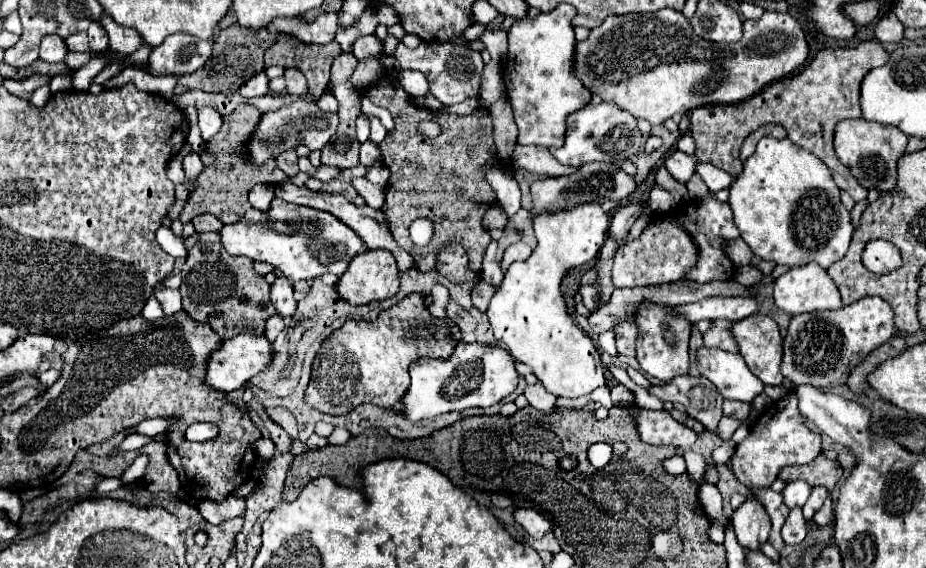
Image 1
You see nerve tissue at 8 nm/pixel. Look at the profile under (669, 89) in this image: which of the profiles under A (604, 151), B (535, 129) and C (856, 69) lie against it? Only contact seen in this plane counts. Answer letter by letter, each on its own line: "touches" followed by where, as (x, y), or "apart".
A: touches (621, 108)
B: touches (573, 73)
C: touches (752, 94)

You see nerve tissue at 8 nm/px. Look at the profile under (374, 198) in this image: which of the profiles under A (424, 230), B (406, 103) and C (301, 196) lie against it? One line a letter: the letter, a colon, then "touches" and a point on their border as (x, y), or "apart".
A: apart
B: touches (385, 198)
C: touches (373, 207)

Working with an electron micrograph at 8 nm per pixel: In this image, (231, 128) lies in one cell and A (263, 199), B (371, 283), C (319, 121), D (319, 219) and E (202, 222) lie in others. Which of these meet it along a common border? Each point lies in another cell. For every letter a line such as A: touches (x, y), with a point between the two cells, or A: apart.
A: touches (253, 187)
B: apart
C: touches (247, 143)
D: touches (238, 218)
E: touches (210, 213)

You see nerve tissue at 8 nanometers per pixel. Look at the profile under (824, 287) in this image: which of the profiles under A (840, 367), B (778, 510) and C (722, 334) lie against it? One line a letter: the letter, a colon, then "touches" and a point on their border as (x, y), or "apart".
A: touches (817, 310)
B: apart
C: apart

